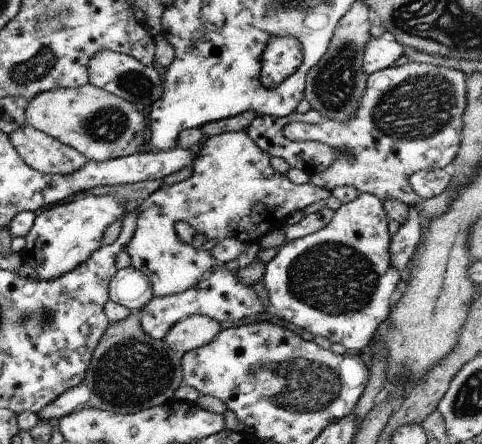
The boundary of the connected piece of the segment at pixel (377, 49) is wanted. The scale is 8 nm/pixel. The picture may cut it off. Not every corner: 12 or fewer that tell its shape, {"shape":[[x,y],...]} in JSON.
{"shape":[[370,37],[361,68],[367,74],[391,67],[403,55],[393,38]]}

